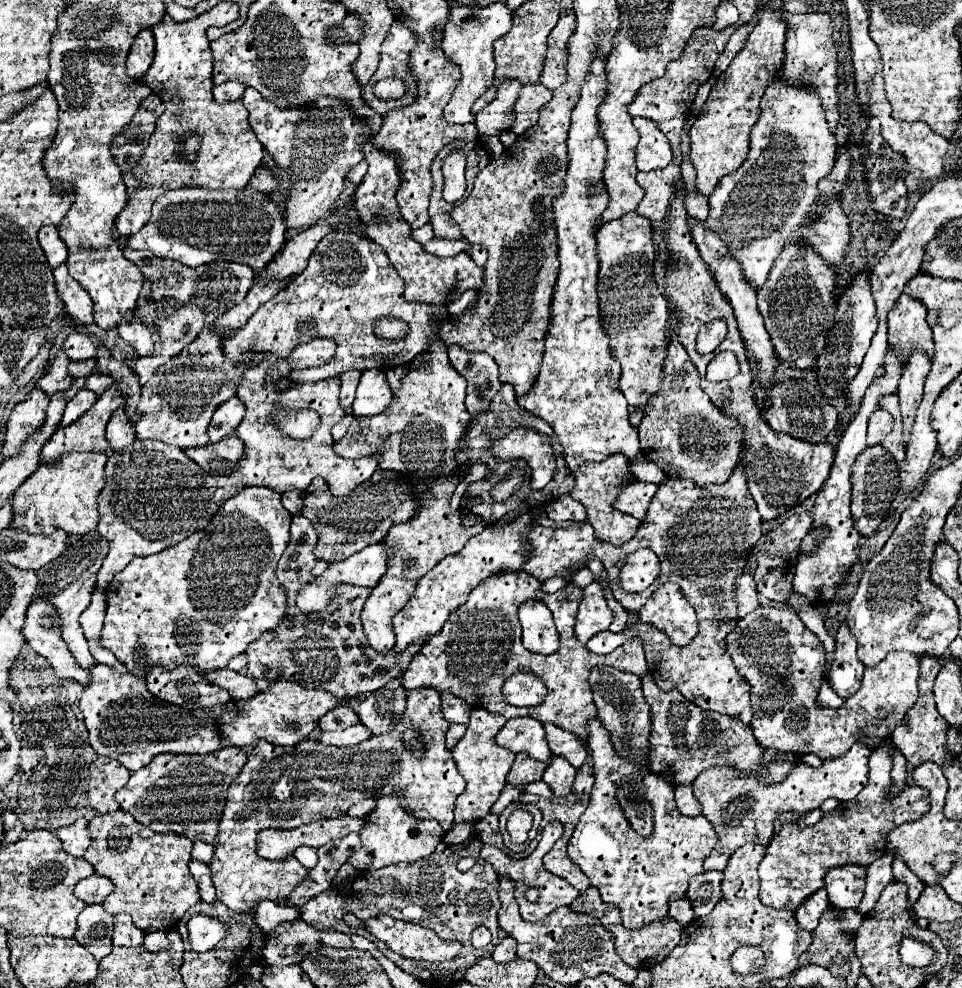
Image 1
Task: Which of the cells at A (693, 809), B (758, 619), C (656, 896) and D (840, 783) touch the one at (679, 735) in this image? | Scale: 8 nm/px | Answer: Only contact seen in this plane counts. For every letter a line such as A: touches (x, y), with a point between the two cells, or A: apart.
A: touches (683, 784)
B: touches (755, 738)
C: touches (661, 777)
D: touches (746, 774)

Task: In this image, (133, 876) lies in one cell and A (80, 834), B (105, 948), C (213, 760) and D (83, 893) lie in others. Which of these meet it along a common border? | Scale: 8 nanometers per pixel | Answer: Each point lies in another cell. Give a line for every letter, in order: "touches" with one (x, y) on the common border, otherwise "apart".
A: touches (89, 837)
B: touches (105, 910)
C: touches (152, 829)
D: touches (111, 881)

